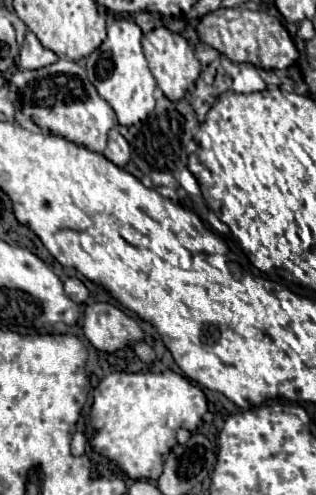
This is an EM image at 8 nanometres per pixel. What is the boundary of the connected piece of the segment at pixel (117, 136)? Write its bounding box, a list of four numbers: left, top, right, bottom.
[103,129,131,167]

